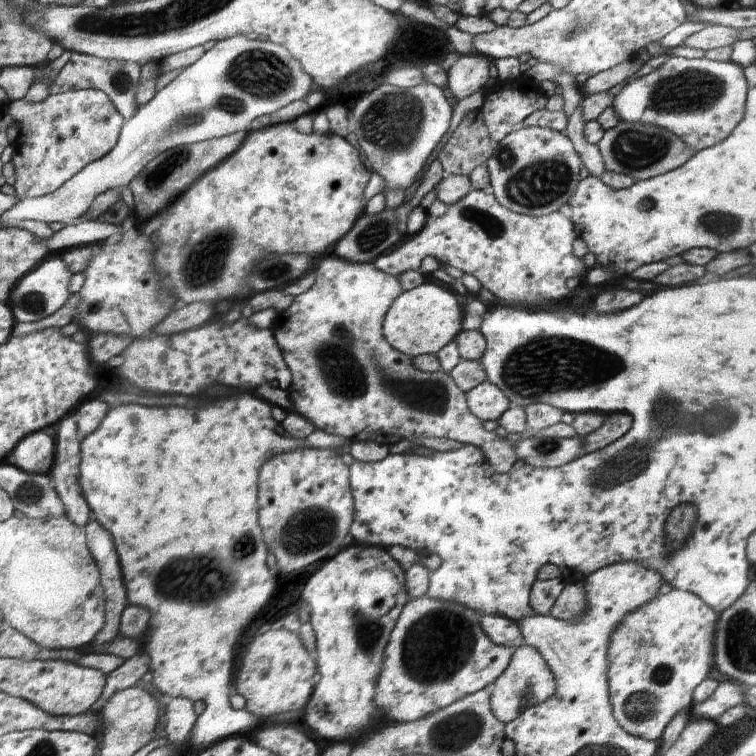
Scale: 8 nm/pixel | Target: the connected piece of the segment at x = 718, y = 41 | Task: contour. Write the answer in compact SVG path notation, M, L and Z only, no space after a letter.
M708 25L704 30L688 36L680 45L685 48L691 47L692 49L706 52L727 45L732 46L732 44L740 41L737 38L737 29L721 25Z

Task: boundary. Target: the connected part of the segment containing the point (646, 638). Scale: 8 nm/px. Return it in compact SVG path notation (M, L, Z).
M673 589L625 616L609 639L608 685L616 723L630 735L660 741L667 723L693 703L707 700L719 686L707 679L714 668L715 625L719 618L696 594Z

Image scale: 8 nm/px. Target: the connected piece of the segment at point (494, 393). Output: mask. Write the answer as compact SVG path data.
M485 381L467 393L468 409L479 420L499 420L512 405L494 385Z

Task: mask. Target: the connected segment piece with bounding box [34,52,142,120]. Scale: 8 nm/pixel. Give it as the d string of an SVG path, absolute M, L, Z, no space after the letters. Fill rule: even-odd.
M83 53L72 54L72 58L66 62L66 65L58 72L54 78L46 77L44 71L52 61L46 60L42 66L34 68L36 81L48 81L48 92L52 95L65 91L77 89L99 89L104 92L110 101L114 104L117 112L126 120L133 118L139 110L137 104L137 91L141 80L141 65L138 62L118 60L109 60L97 58L96 56L86 55Z

